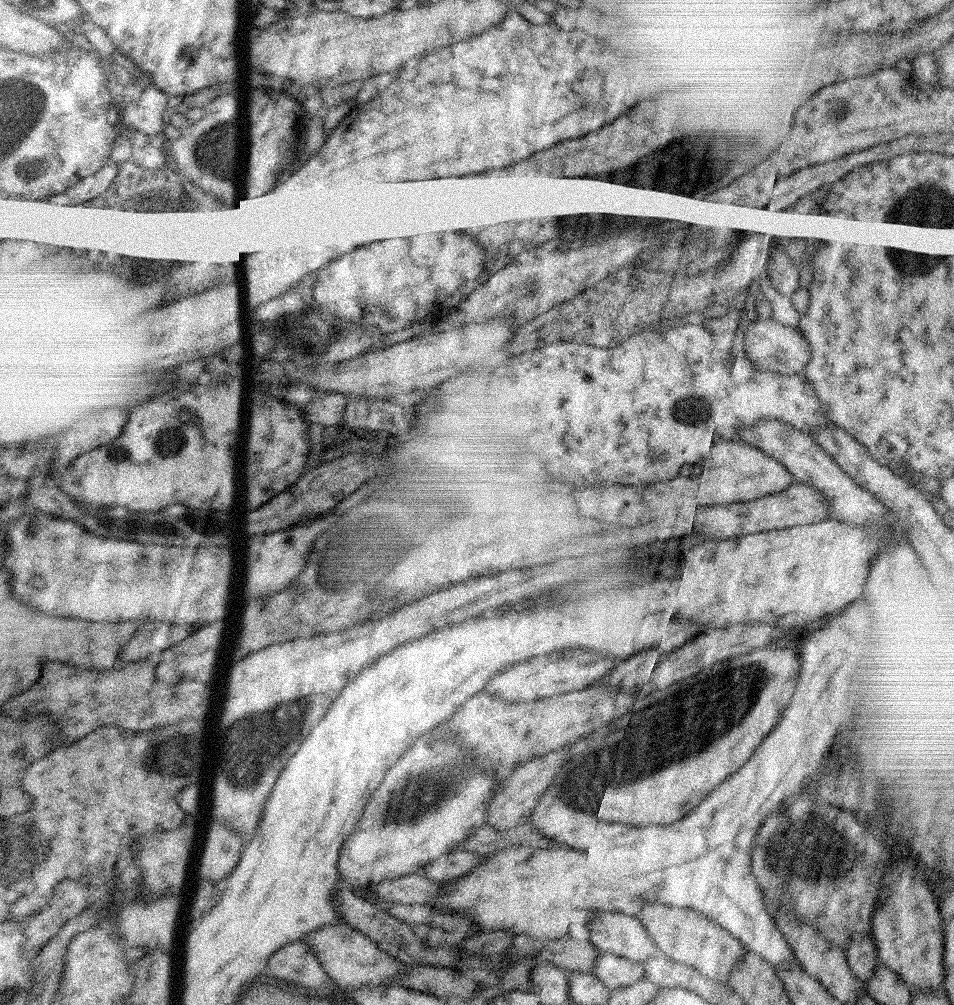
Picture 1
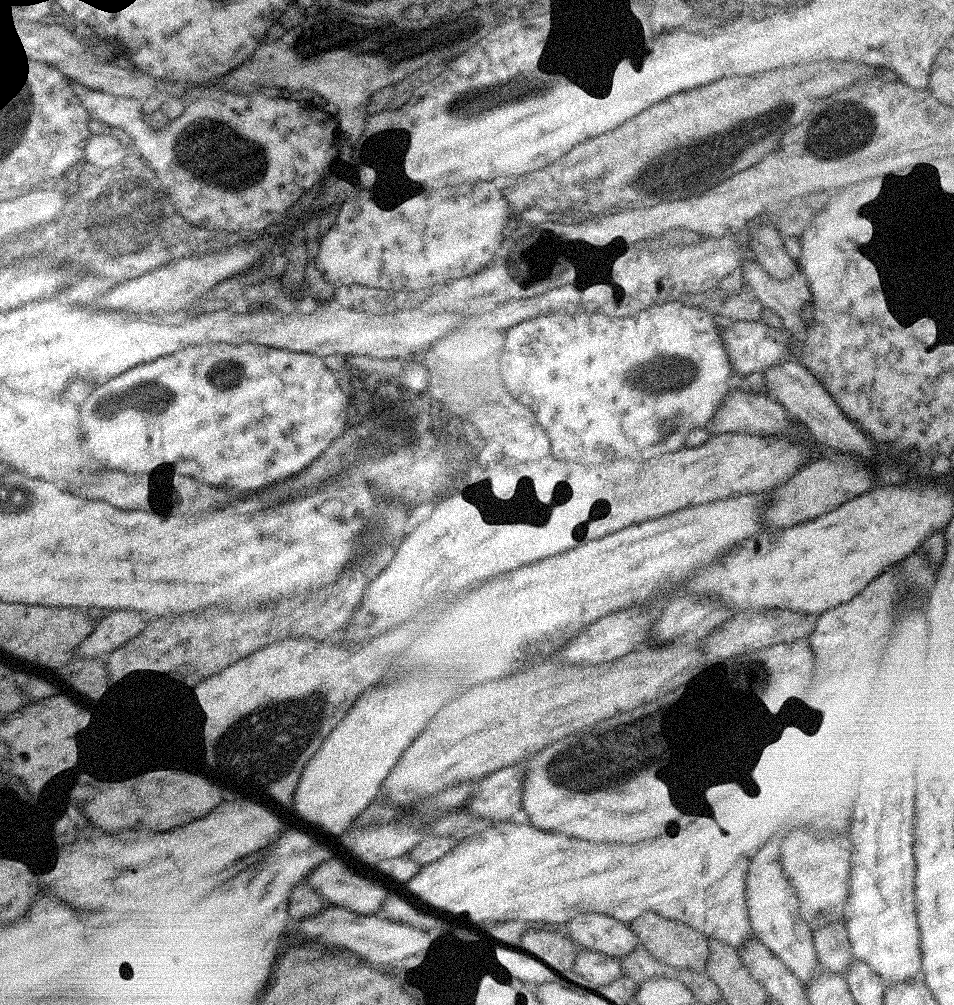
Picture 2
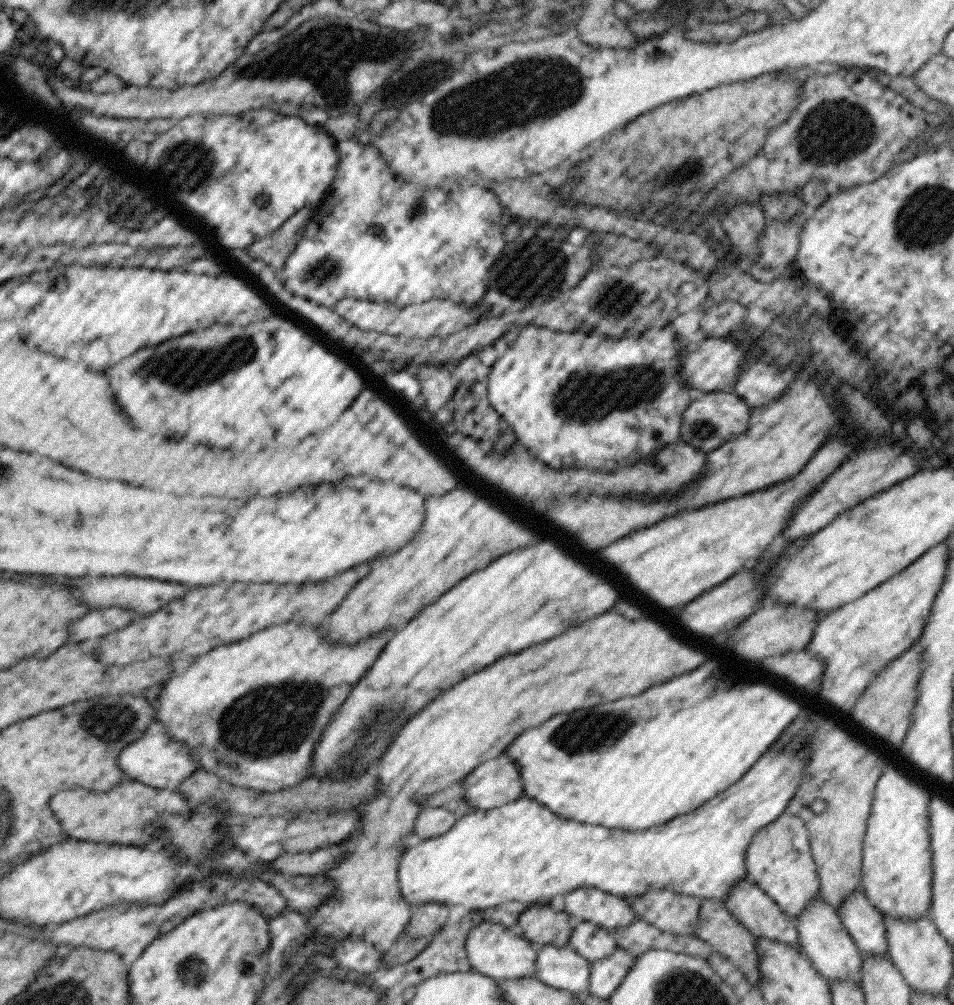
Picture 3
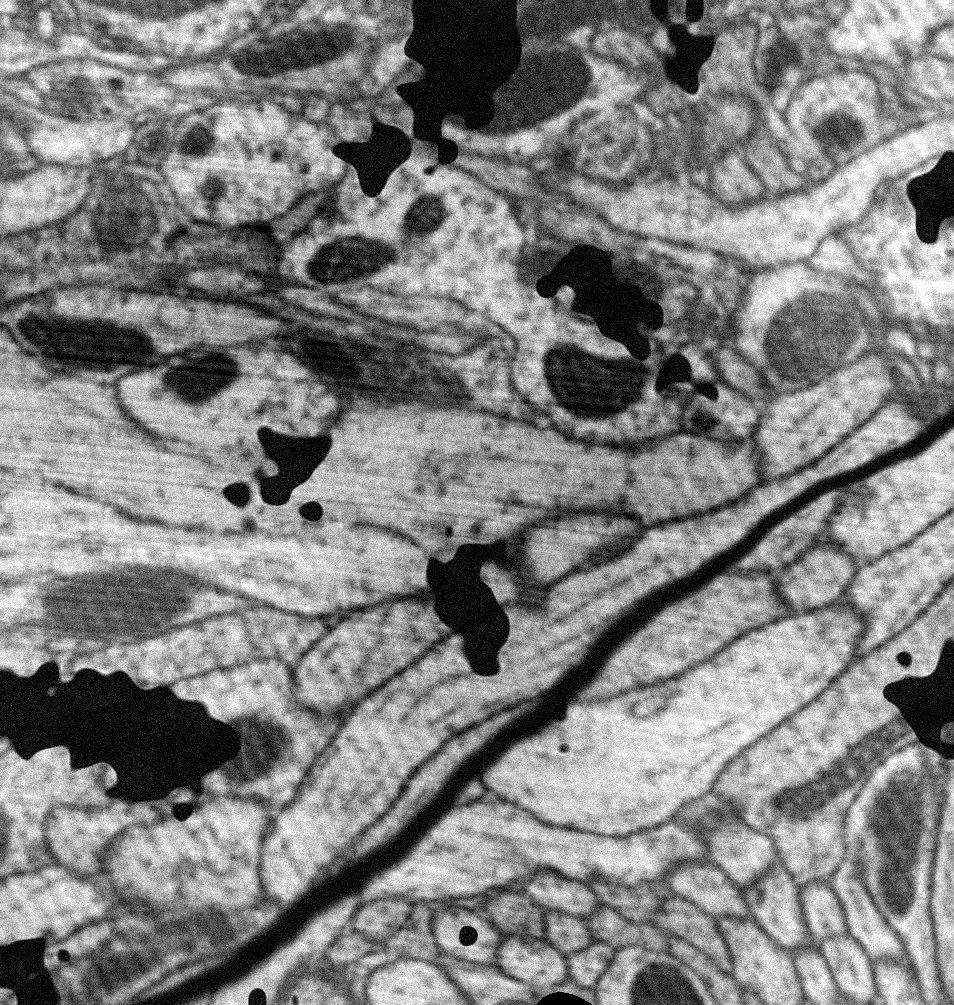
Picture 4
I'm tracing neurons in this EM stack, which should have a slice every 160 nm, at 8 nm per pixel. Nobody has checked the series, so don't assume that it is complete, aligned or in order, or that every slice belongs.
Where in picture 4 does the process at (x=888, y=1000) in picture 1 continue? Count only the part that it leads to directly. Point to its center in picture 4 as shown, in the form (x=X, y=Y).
(x=824, y=913)

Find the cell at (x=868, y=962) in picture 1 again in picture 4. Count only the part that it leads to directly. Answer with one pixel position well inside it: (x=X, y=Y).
(x=795, y=787)

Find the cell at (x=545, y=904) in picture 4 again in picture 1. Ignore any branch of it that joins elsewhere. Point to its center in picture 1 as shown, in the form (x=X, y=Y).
(x=612, y=933)

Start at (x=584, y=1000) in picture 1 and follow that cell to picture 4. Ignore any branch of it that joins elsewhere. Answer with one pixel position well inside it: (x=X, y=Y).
(x=531, y=961)

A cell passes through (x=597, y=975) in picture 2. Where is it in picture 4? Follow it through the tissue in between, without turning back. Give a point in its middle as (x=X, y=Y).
(x=567, y=935)

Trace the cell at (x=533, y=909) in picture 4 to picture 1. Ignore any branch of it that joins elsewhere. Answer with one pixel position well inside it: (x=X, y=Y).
(x=565, y=952)

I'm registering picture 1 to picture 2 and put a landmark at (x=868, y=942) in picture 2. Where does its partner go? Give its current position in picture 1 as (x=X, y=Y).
(x=877, y=922)

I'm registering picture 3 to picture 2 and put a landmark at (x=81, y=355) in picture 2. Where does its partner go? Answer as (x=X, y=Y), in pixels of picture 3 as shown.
(x=97, y=331)

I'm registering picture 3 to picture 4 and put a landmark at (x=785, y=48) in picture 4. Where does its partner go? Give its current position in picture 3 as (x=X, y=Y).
(x=780, y=49)

